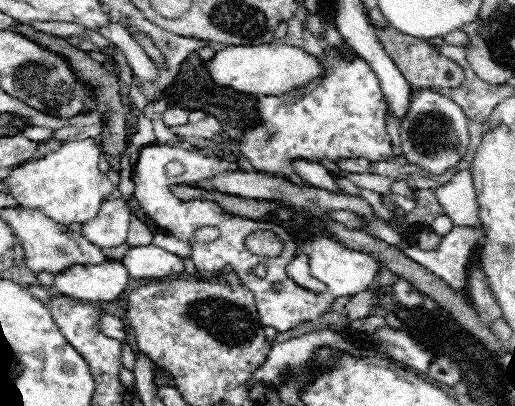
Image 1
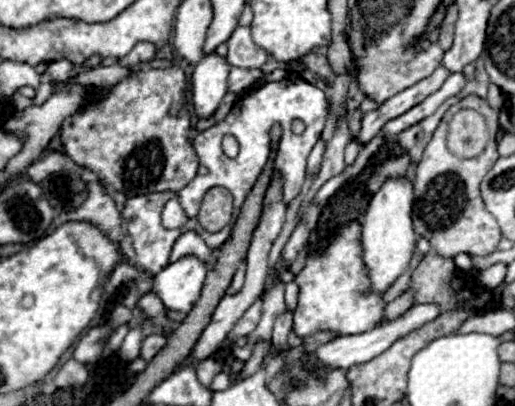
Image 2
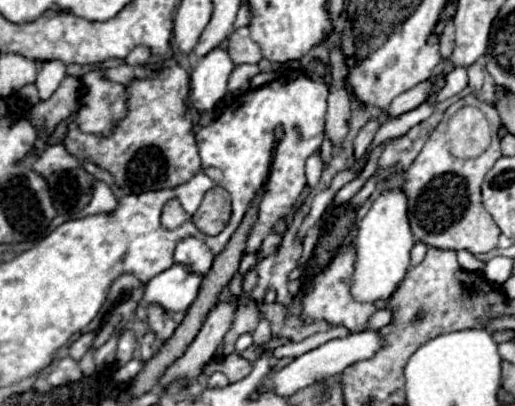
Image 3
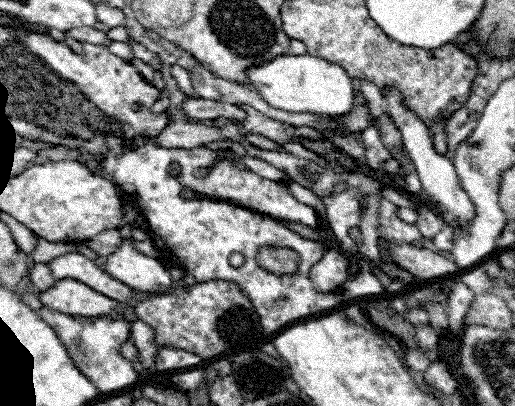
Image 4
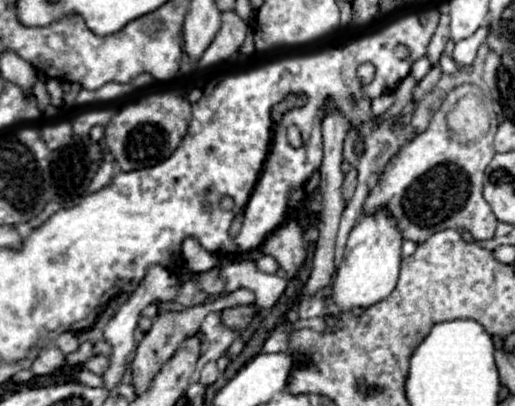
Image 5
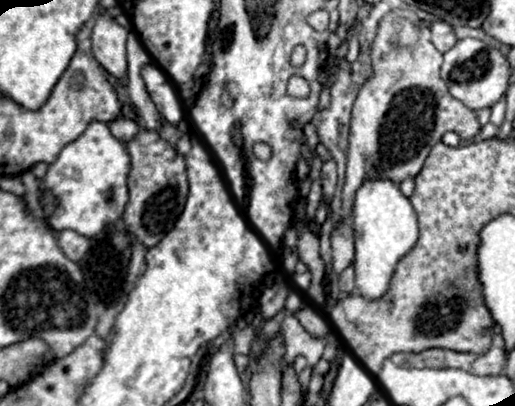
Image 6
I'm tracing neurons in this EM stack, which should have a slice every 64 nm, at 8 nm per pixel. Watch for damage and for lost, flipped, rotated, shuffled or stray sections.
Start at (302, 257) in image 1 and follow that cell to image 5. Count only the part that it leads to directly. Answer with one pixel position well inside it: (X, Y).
(198, 261)

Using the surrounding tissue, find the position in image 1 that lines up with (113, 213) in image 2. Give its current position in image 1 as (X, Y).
(279, 346)

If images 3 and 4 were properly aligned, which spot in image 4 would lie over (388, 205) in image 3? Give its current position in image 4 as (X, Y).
(249, 79)

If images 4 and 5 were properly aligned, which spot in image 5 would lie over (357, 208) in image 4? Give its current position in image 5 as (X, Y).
(250, 288)

